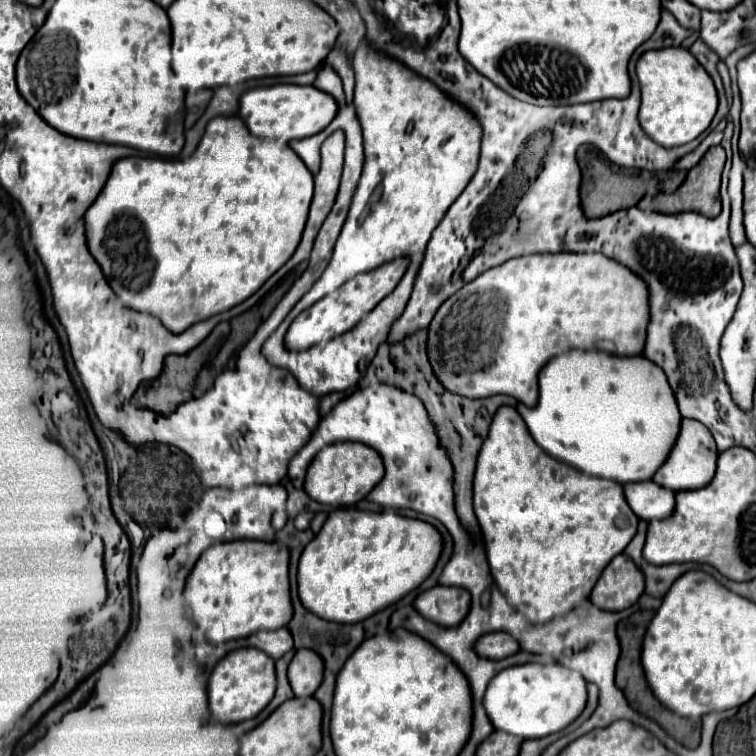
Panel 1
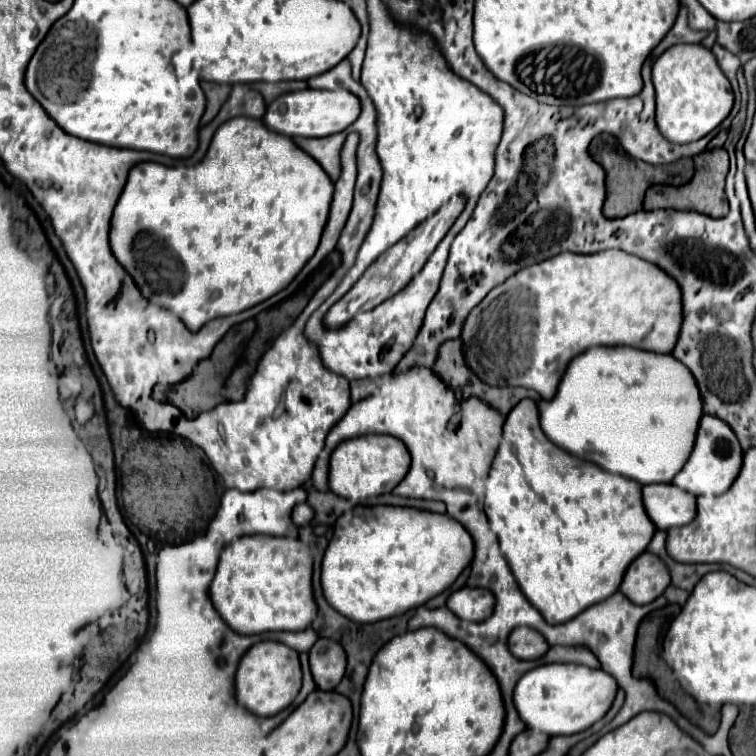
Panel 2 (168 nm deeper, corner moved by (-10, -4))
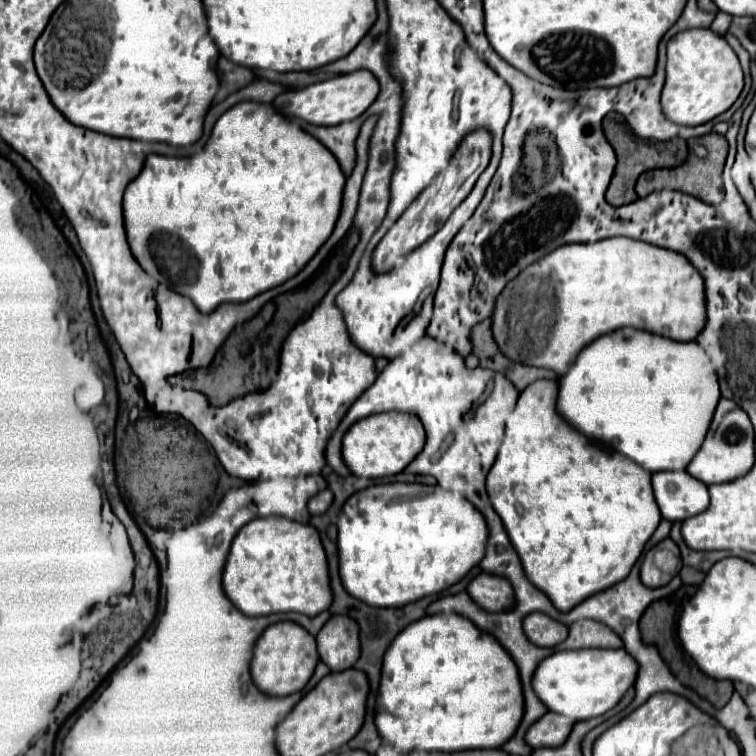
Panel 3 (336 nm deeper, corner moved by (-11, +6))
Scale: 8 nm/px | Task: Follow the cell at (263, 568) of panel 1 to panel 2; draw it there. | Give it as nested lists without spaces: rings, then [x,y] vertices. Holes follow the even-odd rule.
[[[242,536],[230,542],[216,570],[216,576],[210,586],[210,596],[214,608],[222,612],[222,618],[238,634],[260,634],[272,630],[302,630],[312,624],[318,614],[318,606],[312,590],[312,554],[310,548],[298,538],[278,538],[278,536]]]

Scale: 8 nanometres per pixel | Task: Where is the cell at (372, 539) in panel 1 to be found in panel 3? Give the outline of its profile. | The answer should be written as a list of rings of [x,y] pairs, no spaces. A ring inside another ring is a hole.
[[[377,484],[355,492],[337,518],[337,554],[343,588],[369,606],[405,606],[437,594],[459,582],[485,554],[487,526],[477,508],[463,496],[447,494],[441,486]]]

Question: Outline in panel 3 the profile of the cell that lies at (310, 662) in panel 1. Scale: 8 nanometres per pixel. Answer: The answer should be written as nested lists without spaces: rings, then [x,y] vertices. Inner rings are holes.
[[[333,616],[317,634],[319,658],[333,670],[353,668],[359,658],[359,628],[347,616]]]

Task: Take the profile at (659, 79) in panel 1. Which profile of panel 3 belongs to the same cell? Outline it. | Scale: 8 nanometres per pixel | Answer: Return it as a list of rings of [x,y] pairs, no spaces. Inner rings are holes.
[[[683,30],[667,44],[667,82],[661,94],[661,108],[667,120],[679,126],[697,126],[713,120],[733,106],[743,90],[739,60],[723,36],[703,30]]]

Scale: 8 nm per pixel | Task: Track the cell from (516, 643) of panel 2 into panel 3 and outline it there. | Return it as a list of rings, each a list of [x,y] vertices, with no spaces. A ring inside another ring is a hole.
[[[533,612],[523,620],[523,632],[531,642],[543,648],[553,648],[567,638],[567,626],[551,620],[541,612]]]

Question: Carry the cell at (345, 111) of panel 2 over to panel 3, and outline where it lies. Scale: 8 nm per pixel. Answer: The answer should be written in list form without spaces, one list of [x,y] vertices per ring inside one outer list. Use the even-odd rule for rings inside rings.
[[[357,70],[357,72],[335,76],[325,82],[305,86],[305,88],[287,90],[273,100],[273,106],[277,108],[277,112],[285,116],[295,116],[315,126],[335,126],[335,124],[361,116],[377,98],[377,94],[379,94],[379,84],[375,76],[371,76],[371,72],[367,70]]]

